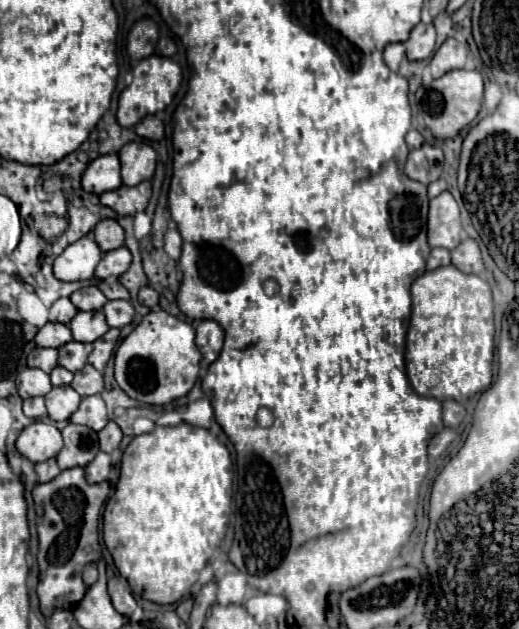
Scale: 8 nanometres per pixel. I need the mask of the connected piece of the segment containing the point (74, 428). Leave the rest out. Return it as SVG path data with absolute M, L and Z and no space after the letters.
M69 422L61 430L61 434L63 434L63 440L65 440L65 446L57 456L61 470L75 468L75 466L87 466L97 456L99 440L97 440L95 430Z

